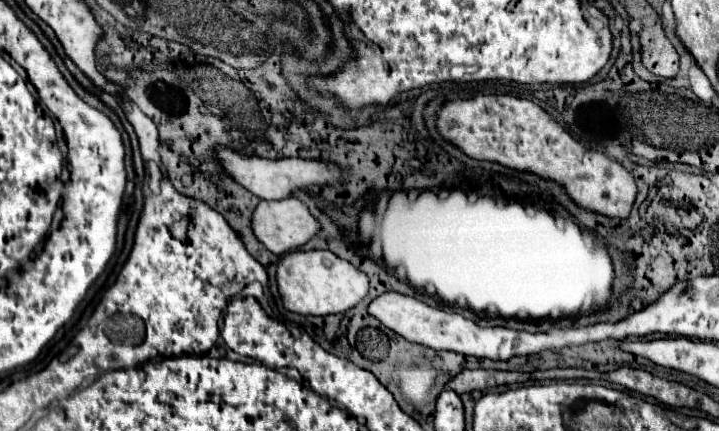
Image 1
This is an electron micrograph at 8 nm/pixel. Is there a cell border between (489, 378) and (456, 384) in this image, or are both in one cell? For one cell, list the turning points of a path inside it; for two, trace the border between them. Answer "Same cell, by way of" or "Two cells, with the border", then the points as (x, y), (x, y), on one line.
Same cell, by way of (472, 384)

